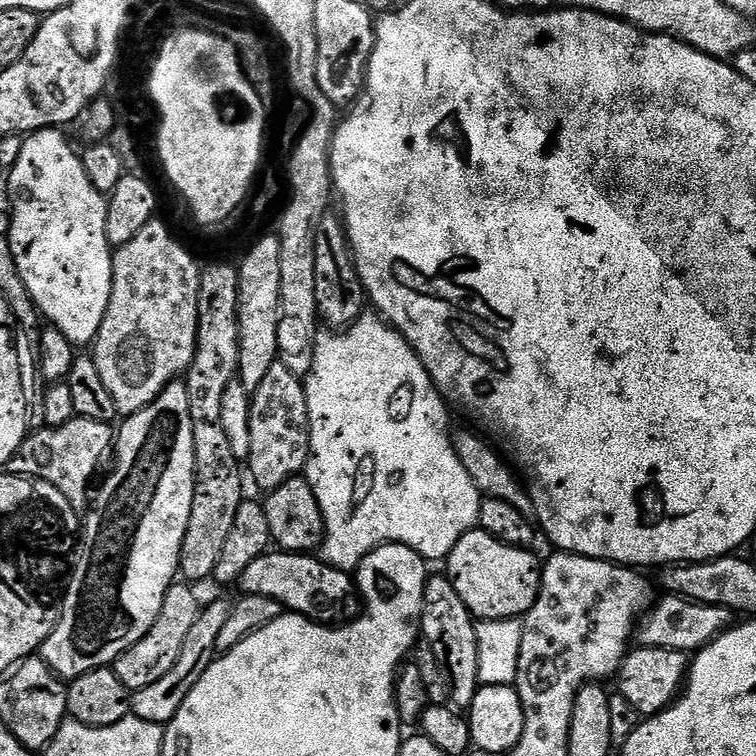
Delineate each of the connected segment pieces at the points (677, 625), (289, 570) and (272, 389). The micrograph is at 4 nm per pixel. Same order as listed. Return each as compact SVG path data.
M664 594L652 604L638 624L639 643L646 648L665 648L685 654L695 654L716 639L721 632L731 628L734 613L722 606L699 604L693 600L685 600L682 596Z
M269 550L264 555L254 558L250 566L246 566L246 571L240 575L238 588L241 588L239 591L245 596L270 598L278 602L281 609L298 616L307 616L309 620L325 626L347 624L358 612L356 609L356 604L358 608L358 585L355 579L347 572L330 567L316 554Z
M276 363L270 366L266 378L258 385L258 390L251 393L252 405L250 406L250 454L246 461L246 468L252 471L252 480L261 488L261 493L267 494L274 491L282 482L291 476L299 476L308 467L310 454L310 418L306 406L304 393L304 380L299 376L290 374L286 366Z

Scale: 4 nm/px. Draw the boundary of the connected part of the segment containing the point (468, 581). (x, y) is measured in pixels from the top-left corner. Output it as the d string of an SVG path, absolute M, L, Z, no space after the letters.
M477 526L458 538L454 550L450 550L446 575L477 621L520 618L531 610L540 593L542 560L534 553L510 546Z

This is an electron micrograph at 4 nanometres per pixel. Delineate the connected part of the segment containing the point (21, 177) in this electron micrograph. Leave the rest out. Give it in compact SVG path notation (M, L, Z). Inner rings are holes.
M44 128L31 133L24 141L22 154L18 154L18 162L7 173L8 192L12 195L8 237L18 274L41 317L51 327L62 330L72 344L91 345L102 326L102 318L106 318L106 306L110 306L114 252L106 238L108 201L105 193L94 190L94 182L86 178L81 153L75 152L60 132L63 131Z

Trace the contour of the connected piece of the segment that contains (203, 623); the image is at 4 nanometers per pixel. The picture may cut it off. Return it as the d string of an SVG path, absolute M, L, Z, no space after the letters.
M216 600L213 604L205 603L201 607L194 626L190 626L186 646L182 646L182 654L178 658L178 662L174 662L174 667L163 678L158 678L158 682L131 693L131 715L142 718L142 722L154 722L165 726L171 722L174 714L178 714L178 709L182 707L182 702L186 702L186 694L190 694L190 690L194 690L200 673L204 671L210 657L216 652L218 633L222 630L222 625L226 622L231 609L232 604L224 600Z

